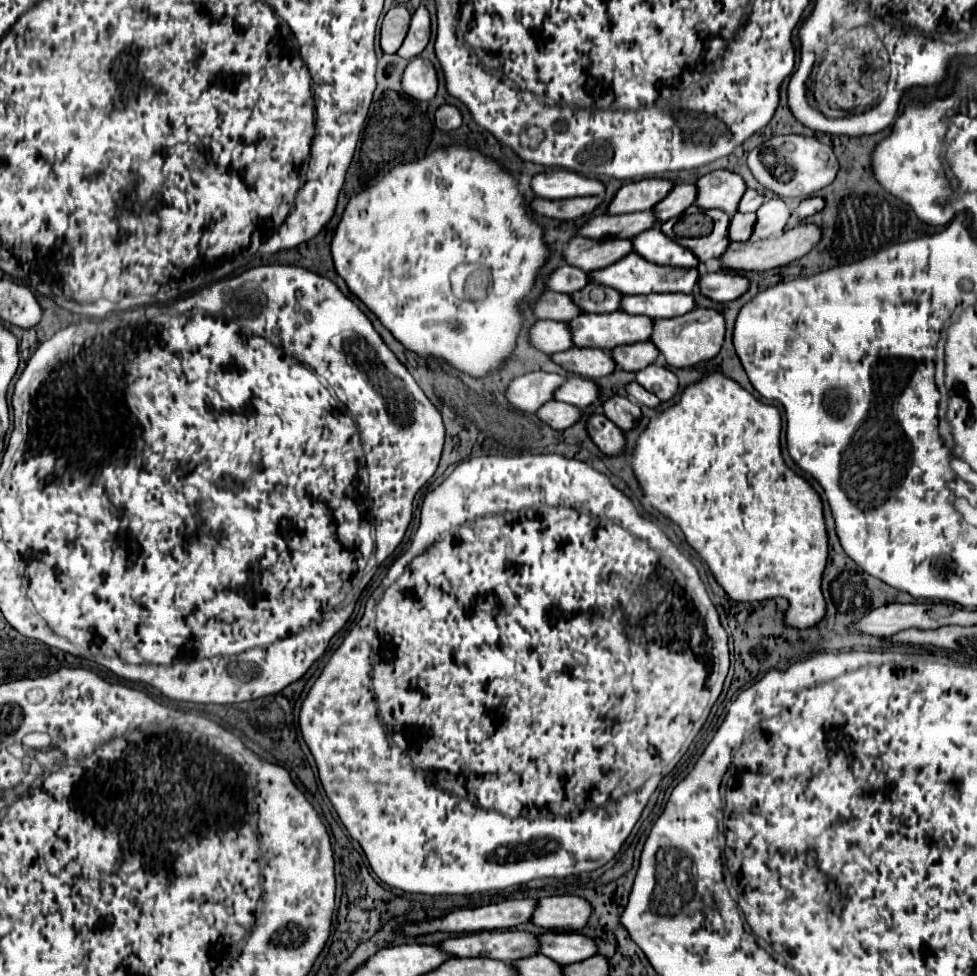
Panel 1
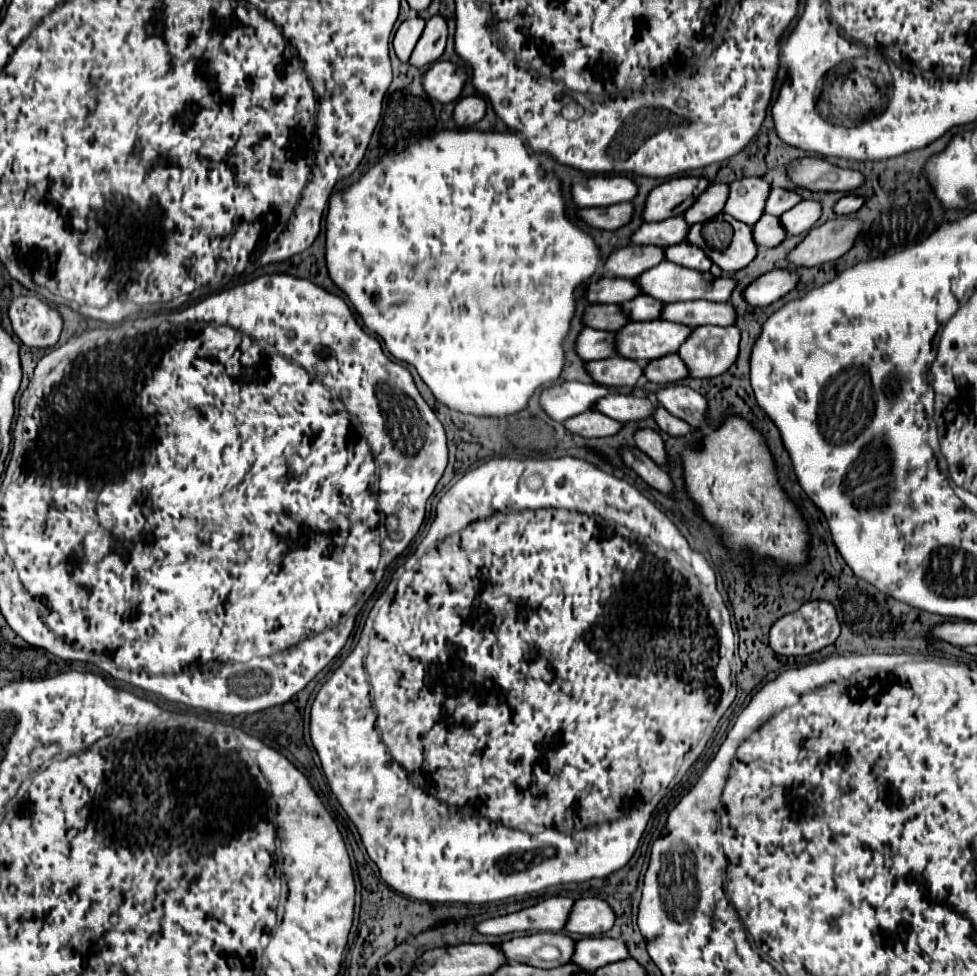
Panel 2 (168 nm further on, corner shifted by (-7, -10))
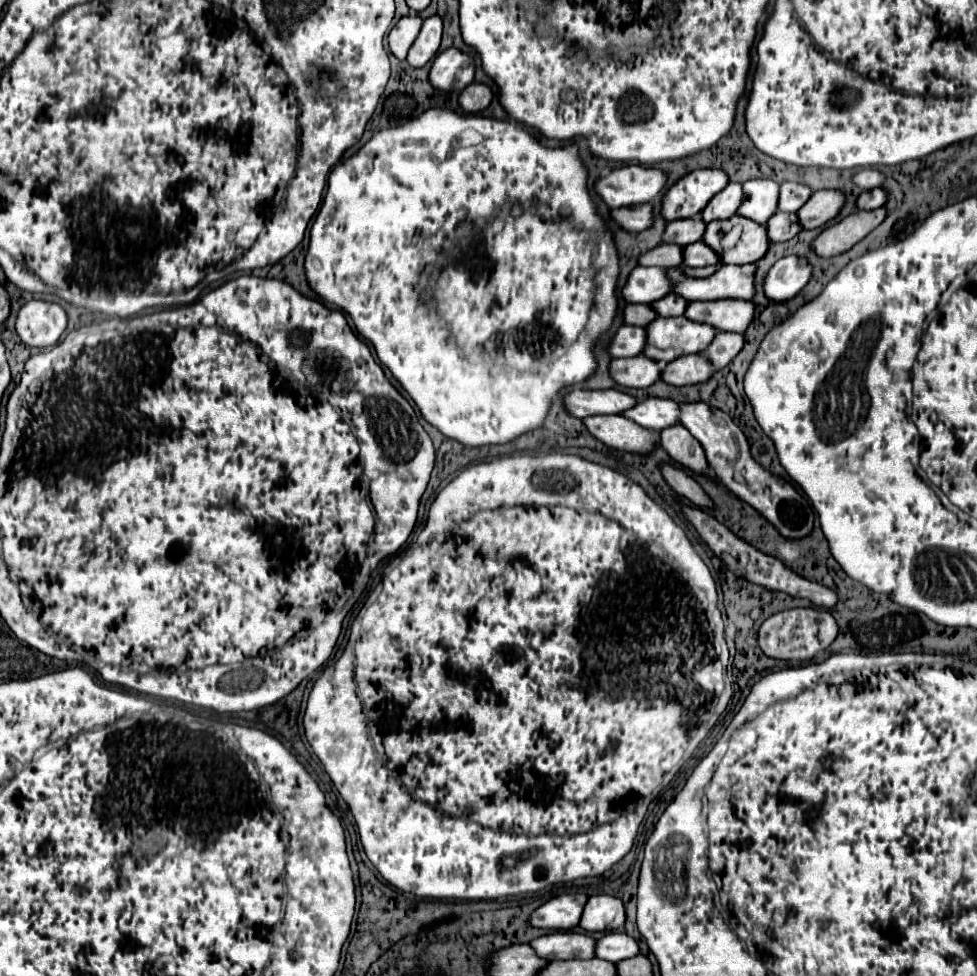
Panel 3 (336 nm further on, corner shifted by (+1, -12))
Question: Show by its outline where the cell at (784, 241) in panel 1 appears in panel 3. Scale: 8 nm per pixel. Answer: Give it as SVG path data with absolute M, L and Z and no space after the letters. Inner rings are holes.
M885 208L877 210L859 210L843 218L841 222L825 228L813 242L811 250L821 258L839 256L847 250L851 250L859 240L863 240L877 224L881 224L881 218L885 218Z

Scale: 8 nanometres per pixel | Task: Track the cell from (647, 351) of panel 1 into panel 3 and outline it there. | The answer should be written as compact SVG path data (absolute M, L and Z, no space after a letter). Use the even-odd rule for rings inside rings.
M693 354L669 362L661 370L661 380L671 386L689 386L689 384L705 382L711 374L713 368L709 368L709 362L701 354Z

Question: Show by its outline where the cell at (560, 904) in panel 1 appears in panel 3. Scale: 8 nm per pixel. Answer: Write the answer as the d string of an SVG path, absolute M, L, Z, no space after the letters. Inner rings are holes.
M595 894L587 900L579 926L585 932L611 932L625 924L623 902L615 896Z

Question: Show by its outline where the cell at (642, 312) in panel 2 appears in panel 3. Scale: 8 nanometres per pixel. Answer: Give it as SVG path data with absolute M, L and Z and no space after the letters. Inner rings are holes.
M667 294L663 296L661 300L653 302L651 308L657 316L681 316L683 310L685 310L685 300L681 300L681 296L673 296L673 294Z

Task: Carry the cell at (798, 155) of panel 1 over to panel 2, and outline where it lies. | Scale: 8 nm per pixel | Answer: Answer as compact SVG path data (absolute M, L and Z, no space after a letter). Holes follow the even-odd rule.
M803 158L789 168L789 176L797 188L807 188L811 192L853 192L865 178L859 170L845 170L829 164L821 158Z

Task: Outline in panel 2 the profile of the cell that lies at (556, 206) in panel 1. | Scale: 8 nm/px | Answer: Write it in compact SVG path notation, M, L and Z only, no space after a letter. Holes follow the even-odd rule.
M621 202L621 204L607 206L607 208L583 208L579 210L579 218L585 220L593 228L617 230L631 222L633 210L635 208L631 202Z

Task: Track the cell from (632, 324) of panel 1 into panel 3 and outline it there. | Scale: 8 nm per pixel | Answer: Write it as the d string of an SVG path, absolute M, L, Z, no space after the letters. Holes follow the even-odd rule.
M655 318L645 328L647 340L643 356L657 362L673 362L685 354L699 354L715 336L715 328L679 318Z

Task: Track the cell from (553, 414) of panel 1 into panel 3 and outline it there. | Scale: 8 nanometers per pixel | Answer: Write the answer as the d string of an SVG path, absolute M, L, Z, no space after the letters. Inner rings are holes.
M589 416L583 420L591 436L601 440L609 448L629 450L637 454L647 454L657 444L657 434L641 428L639 424L623 416Z

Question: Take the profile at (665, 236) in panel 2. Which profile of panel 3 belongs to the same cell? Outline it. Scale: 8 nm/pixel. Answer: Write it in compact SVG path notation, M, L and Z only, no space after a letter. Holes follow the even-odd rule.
M695 216L695 218L685 218L685 220L673 220L665 224L663 230L663 244L677 244L677 246L687 246L697 240L701 240L701 232L705 230L705 222Z

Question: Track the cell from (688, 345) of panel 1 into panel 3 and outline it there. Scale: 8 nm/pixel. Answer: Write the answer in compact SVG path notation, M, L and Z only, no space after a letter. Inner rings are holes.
M717 332L713 342L701 354L707 358L707 362L713 366L713 370L721 370L733 360L733 356L737 356L737 352L741 350L741 344L743 344L741 334Z

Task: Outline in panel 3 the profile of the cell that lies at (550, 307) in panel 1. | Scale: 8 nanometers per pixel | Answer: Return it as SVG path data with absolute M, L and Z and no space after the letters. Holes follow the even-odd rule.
M627 304L623 310L623 324L629 324L629 326L645 328L655 318L657 314L651 310L649 304Z

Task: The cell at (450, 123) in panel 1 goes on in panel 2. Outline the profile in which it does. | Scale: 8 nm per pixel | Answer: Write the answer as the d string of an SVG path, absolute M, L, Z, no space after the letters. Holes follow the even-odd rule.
M473 94L473 96L465 96L457 102L453 118L459 128L469 128L485 116L485 110L487 110L485 98L479 94Z

